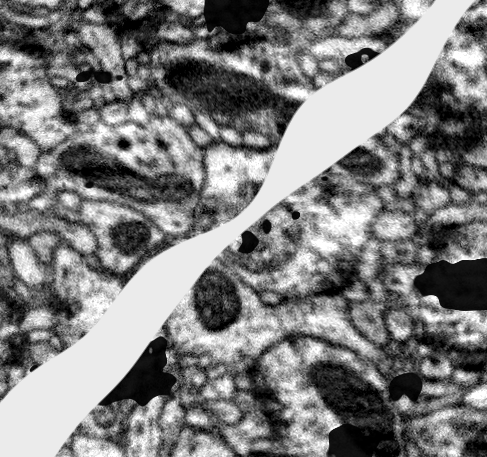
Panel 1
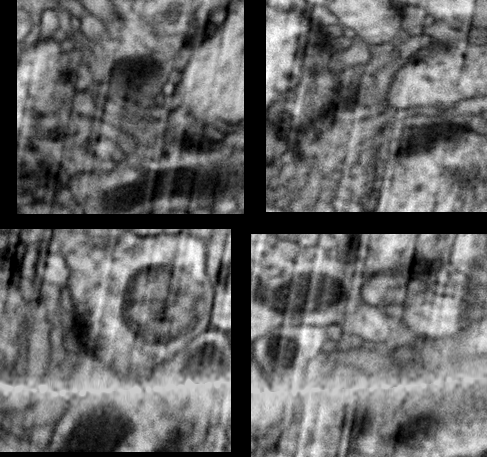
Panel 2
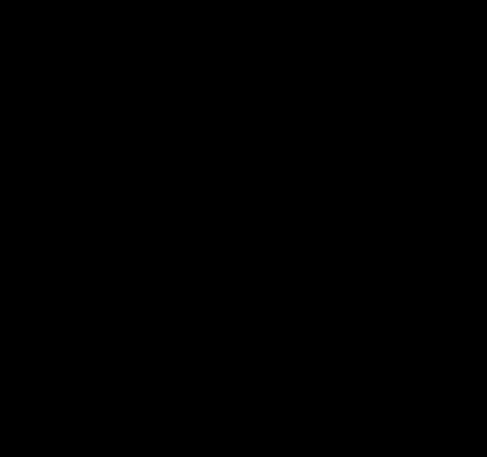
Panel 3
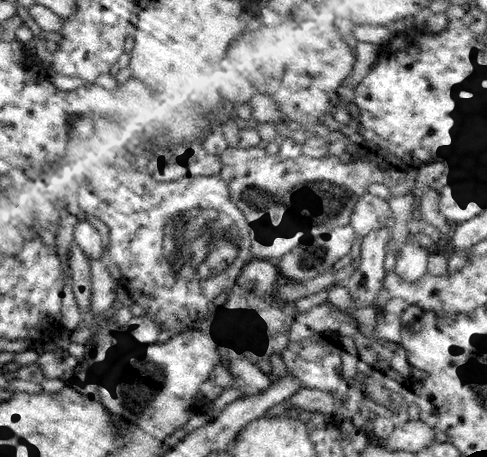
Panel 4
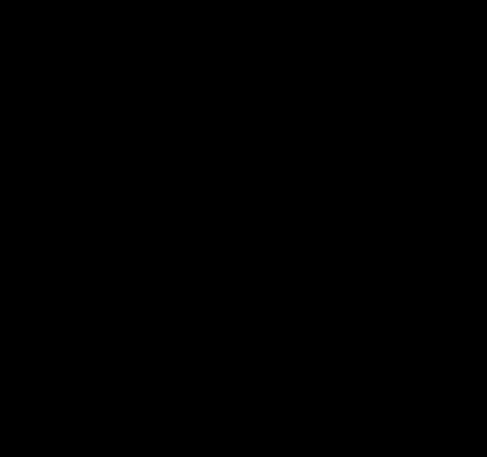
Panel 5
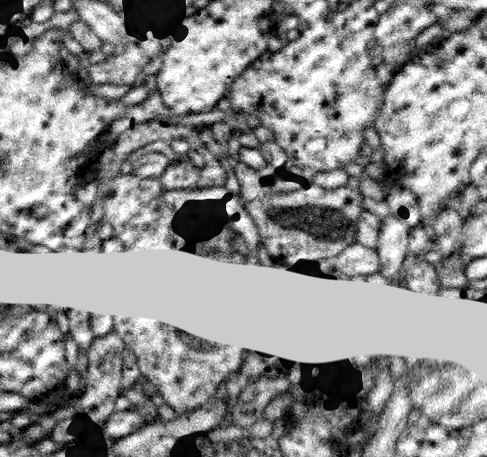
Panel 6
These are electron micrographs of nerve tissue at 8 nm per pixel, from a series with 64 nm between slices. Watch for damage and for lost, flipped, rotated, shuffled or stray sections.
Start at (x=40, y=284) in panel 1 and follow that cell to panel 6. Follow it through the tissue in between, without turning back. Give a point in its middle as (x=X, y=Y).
(x=421, y=280)

